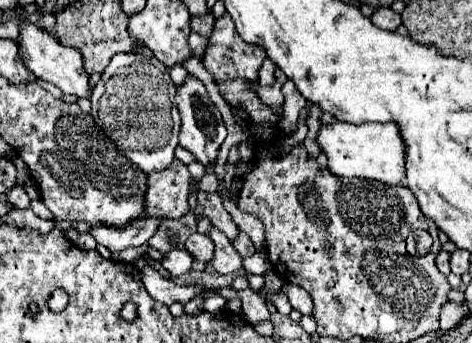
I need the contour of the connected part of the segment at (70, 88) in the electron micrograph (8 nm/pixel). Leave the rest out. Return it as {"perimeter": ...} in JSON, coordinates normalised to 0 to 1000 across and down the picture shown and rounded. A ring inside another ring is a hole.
{"perimeter":[[[49,64],[44,70],[44,99],[40,99],[40,157],[49,169],[49,181],[57,187],[57,198],[95,239],[117,245],[133,274],[155,274],[167,292],[172,286],[193,286],[193,251],[189,251],[189,216],[176,198],[176,163],[167,152],[167,140],[155,134],[129,134],[121,111],[112,111],[108,99],[100,99],[95,87],[70,76],[66,64]]]}

